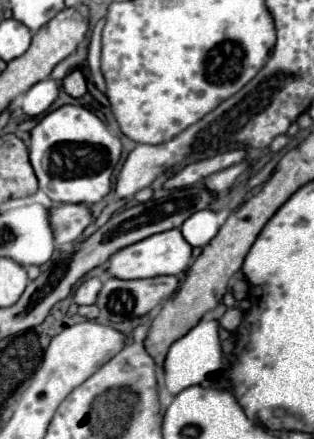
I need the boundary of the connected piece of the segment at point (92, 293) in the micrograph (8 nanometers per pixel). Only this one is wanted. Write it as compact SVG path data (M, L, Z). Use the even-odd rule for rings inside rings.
M91 277L91 279L83 281L75 291L75 303L77 305L93 305L97 301L101 287L103 287L103 281L99 277Z

